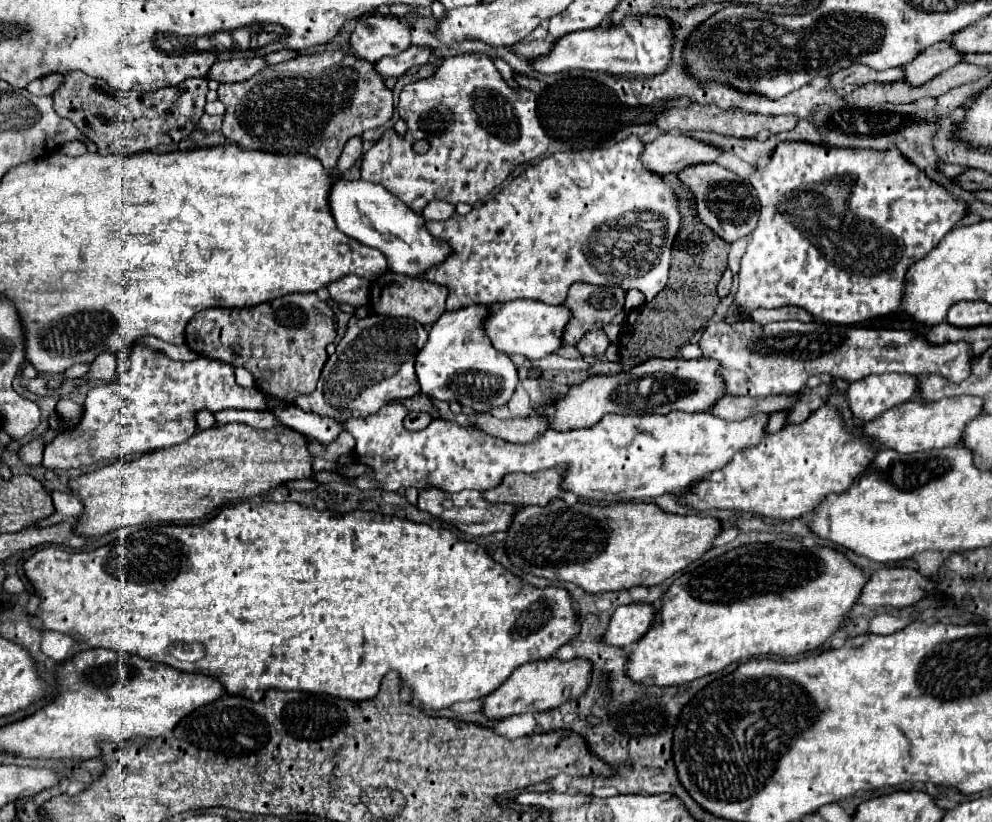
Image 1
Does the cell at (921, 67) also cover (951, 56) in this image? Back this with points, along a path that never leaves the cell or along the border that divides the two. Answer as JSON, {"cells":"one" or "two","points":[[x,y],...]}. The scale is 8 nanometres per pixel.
{"cells":"one","points":[[923,63]]}

